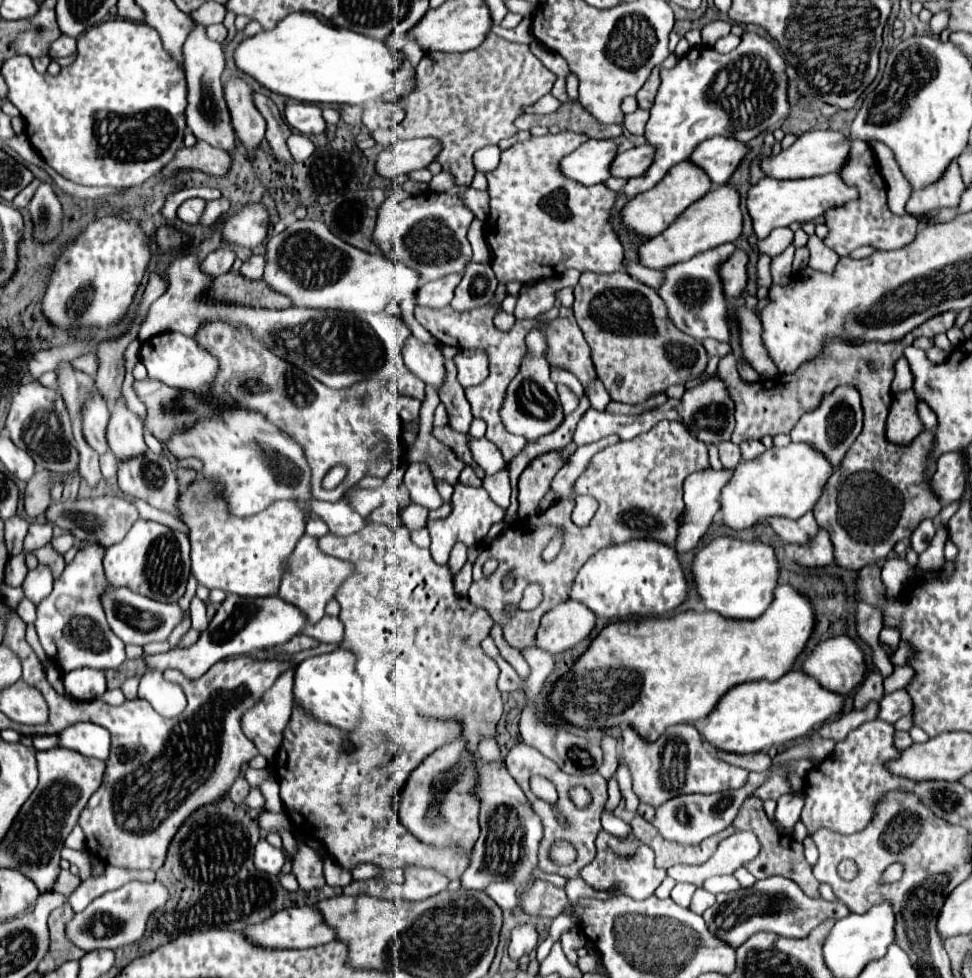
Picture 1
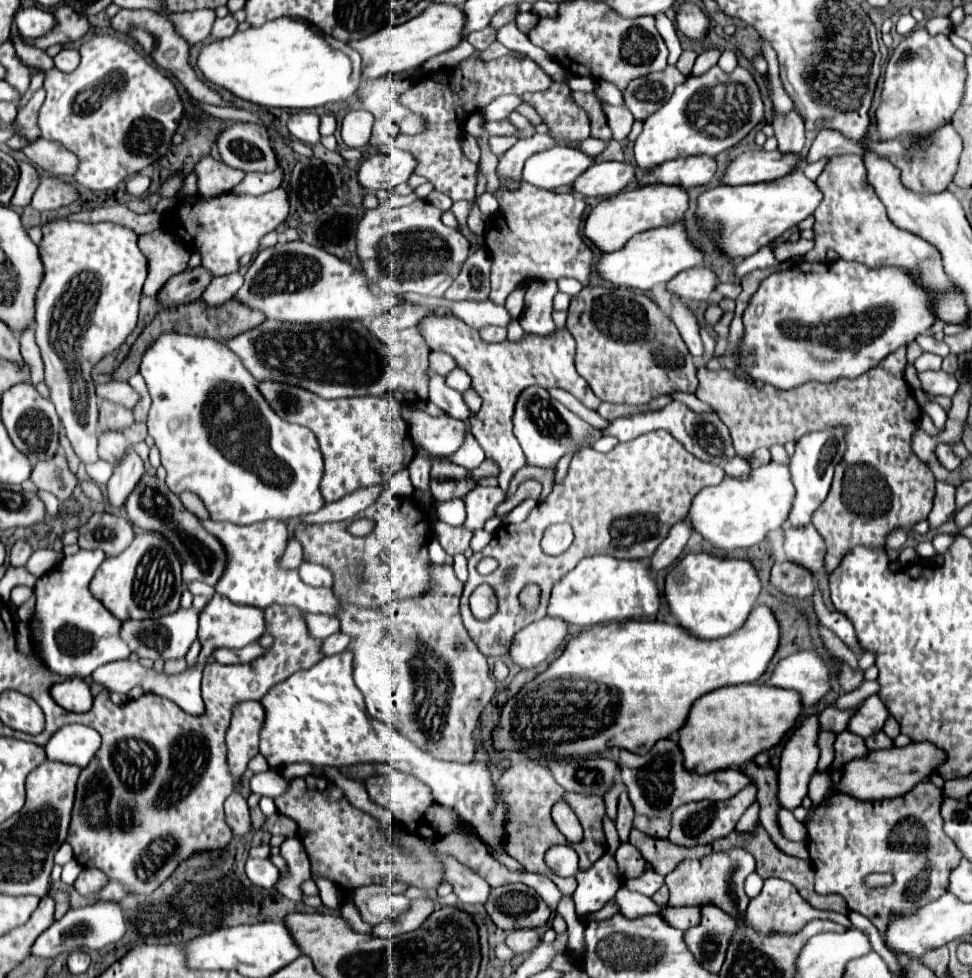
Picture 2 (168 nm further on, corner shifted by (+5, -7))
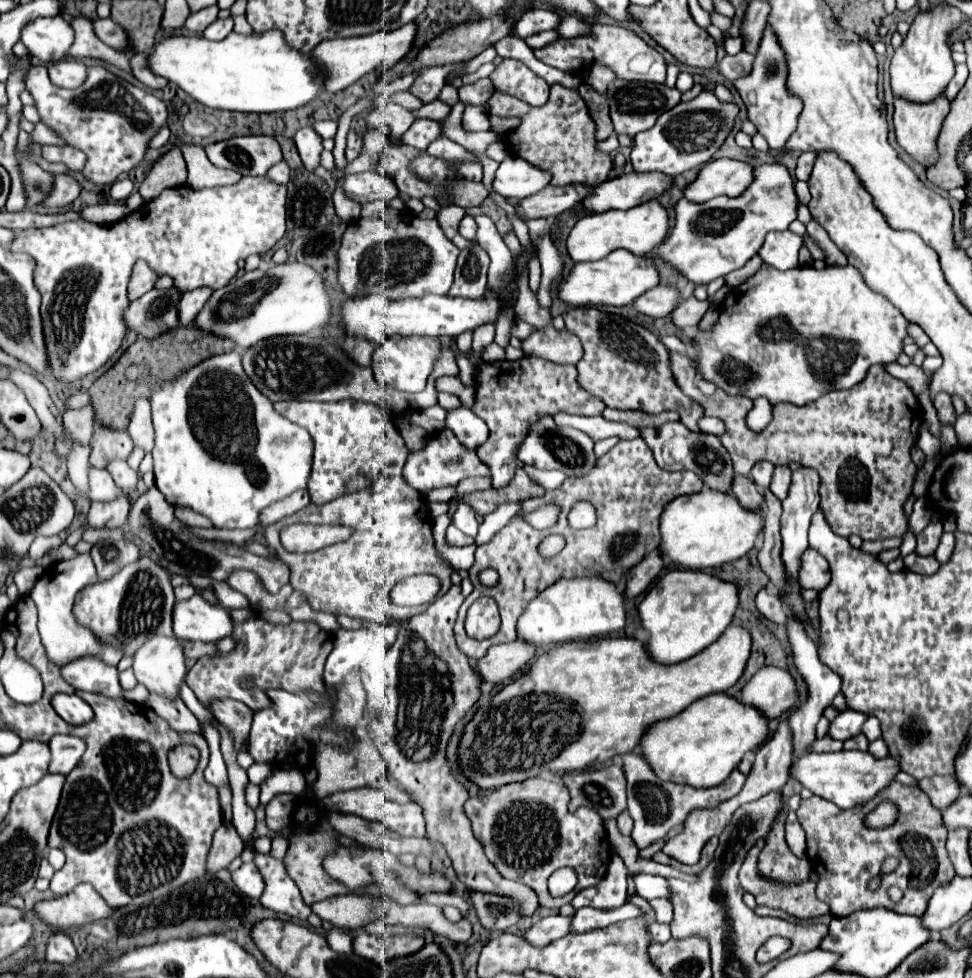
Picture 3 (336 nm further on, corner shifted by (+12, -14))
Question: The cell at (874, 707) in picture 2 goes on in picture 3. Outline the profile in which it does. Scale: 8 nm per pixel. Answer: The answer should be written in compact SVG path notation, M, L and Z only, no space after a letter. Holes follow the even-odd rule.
M846 708L844 712L838 714L838 718L834 722L830 722L830 730L828 734L836 740L848 740L848 738L854 738L862 732L862 724L868 720L868 716L864 712L856 712L856 710L850 710Z

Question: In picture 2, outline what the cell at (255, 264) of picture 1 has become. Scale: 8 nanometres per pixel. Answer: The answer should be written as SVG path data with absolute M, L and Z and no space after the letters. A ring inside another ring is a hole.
M231 273L223 277L213 277L207 289L201 295L201 301L207 301L207 305L221 305L223 301L229 301L239 287L243 285L243 275L241 273Z

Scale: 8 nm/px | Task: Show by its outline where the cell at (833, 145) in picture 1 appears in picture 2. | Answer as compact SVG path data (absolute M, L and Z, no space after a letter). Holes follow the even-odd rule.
M747 151L739 157L735 157L723 177L721 183L725 185L745 185L745 183L761 183L771 181L777 177L783 177L791 171L791 167L805 163L801 157L781 155L779 151Z

